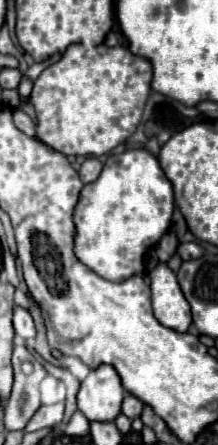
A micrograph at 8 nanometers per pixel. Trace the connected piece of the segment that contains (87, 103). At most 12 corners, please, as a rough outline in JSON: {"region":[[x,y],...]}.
{"region":[[72,44],[34,82],[38,136],[66,156],[128,140],[150,62]]}

